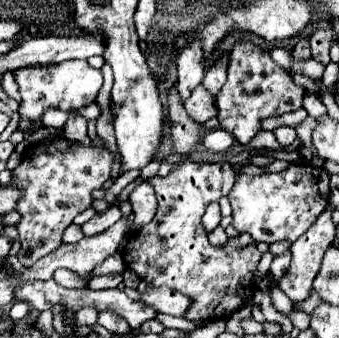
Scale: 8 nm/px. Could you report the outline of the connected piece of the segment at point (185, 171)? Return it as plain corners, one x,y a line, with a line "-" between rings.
183,162
165,178
149,178
147,182
155,188
159,202
157,216
143,228
135,230
127,240
127,248
123,248
127,268
139,278
147,280
151,286
169,286
195,300
191,312
187,312
187,318
193,322
229,316
251,300
253,270
261,258
261,252
253,246
255,242
251,242
251,236
243,234
235,238
235,252
227,252
213,248
201,226
205,206
225,196
227,190
233,188
235,176
237,172
227,162

